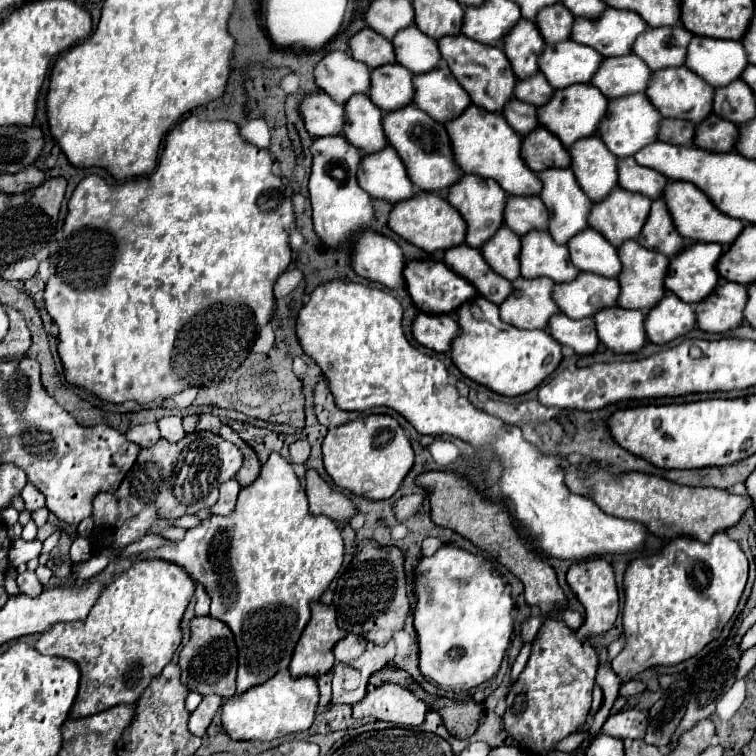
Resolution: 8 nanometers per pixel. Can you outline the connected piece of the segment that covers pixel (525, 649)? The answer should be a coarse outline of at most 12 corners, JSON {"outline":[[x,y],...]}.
{"outline":[[532,642],[524,644],[512,665],[510,685],[516,682],[530,656]]}

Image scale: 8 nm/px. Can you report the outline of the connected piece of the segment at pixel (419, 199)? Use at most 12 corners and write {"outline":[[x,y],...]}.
{"outline":[[440,194],[394,204],[388,226],[428,254],[464,244],[466,222]]}

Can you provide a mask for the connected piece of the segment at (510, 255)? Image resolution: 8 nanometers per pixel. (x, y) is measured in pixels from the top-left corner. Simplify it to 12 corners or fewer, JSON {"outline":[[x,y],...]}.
{"outline":[[502,226],[482,248],[508,280],[520,278],[518,234]]}

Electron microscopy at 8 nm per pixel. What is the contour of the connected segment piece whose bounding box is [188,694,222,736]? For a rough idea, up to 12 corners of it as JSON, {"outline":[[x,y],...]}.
{"outline":[[216,694],[204,696],[190,716],[190,732],[204,736],[222,706]]}

